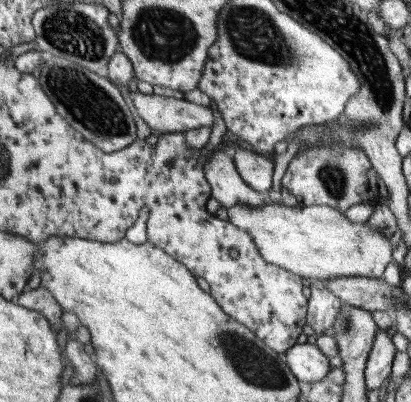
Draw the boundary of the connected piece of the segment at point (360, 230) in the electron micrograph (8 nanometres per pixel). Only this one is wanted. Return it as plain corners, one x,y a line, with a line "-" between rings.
272,202
264,206
248,206
248,204
238,204
226,210
228,212
228,222
246,234
252,236
260,256
264,262
278,266
290,274
296,274
300,278
312,280
312,282
322,282
330,278
340,278
340,276
362,276
362,278
382,278
386,266
392,262
392,246
390,238
380,234
378,230
372,230
370,226
364,224
354,224
348,222
348,218
332,208
332,206
274,206

